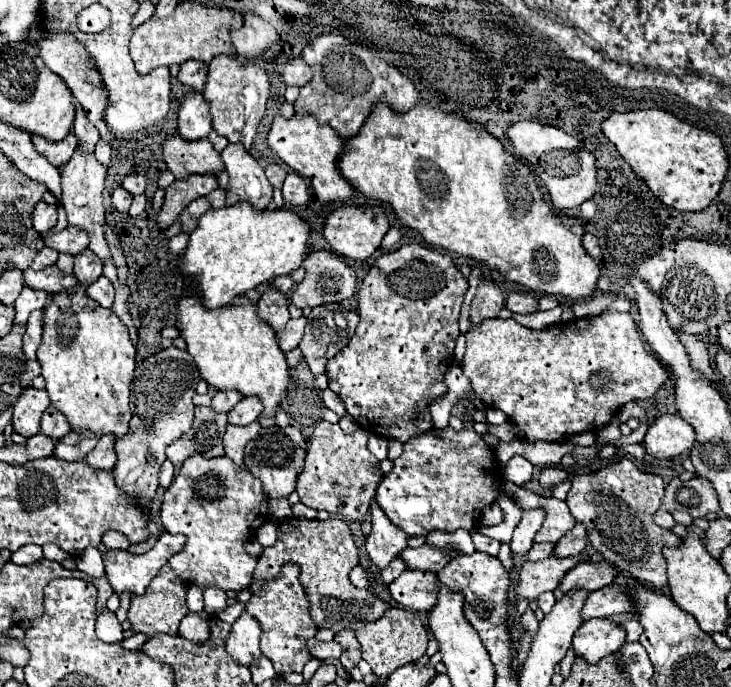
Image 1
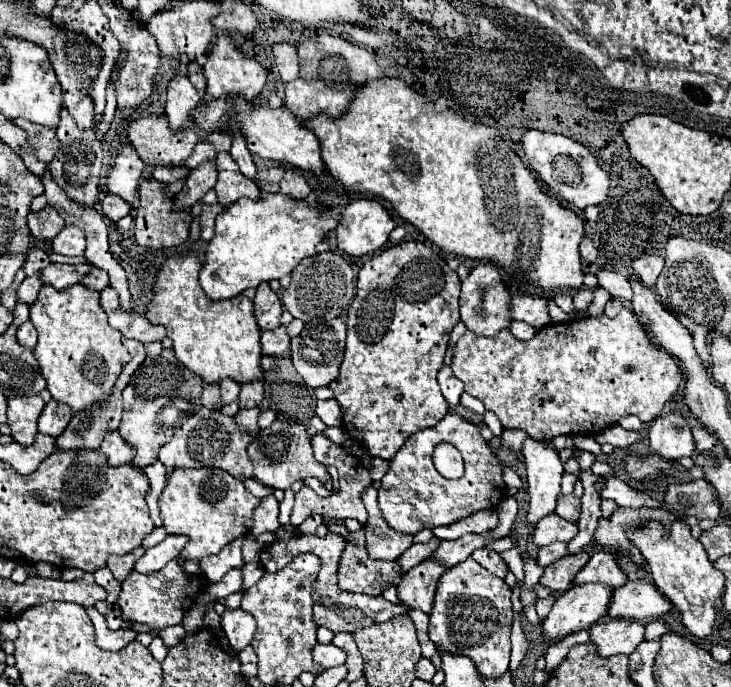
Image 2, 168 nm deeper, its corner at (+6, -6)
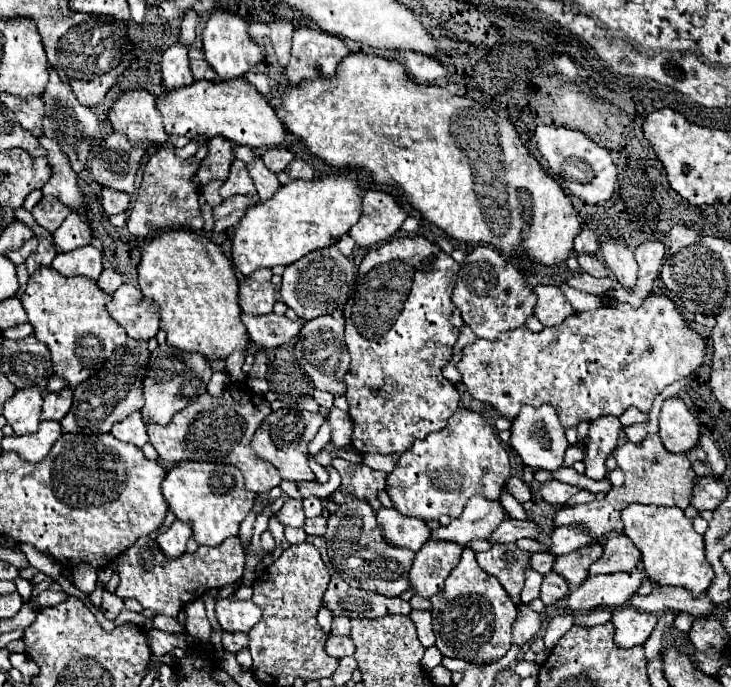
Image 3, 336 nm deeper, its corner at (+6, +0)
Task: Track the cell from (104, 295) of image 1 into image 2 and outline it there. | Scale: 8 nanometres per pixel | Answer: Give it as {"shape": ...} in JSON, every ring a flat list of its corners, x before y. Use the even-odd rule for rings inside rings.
{"shape":[[110,286,100,292,100,304,108,316,108,324,112,328,118,328,124,338,148,344,148,342,160,342,166,336,166,330,162,326,154,326,144,316,124,310,120,306,118,292]]}

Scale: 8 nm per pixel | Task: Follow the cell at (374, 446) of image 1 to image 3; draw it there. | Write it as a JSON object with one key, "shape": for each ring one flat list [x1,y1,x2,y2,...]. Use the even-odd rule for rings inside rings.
{"shape":[[380,508,376,512,376,520,382,528,382,536,386,538,386,542,396,548,410,548,418,552,420,546,430,538,430,528,426,526,426,522,406,518,392,508]]}

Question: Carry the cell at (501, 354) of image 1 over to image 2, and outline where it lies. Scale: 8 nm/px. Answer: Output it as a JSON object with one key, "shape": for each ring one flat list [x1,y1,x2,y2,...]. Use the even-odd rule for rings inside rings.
{"shape":[[624,308,616,318,600,314,596,318,586,316,562,324,550,324,526,342,514,338,508,328,490,338,468,330,456,344,450,368,454,376,464,382,466,392,478,398,486,410,492,410,506,430,524,430,536,440,556,438,560,434,596,436,614,426,626,414,634,414,642,422,652,422,664,404,676,394,684,378,676,360,648,338,644,324,628,308]]}

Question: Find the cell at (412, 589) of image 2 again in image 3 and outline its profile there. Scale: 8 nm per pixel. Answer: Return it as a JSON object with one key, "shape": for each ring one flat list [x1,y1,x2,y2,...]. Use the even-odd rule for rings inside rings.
{"shape":[[426,542,414,558,412,570,408,574,410,590,420,594,422,598,432,598,442,590,442,584,450,570,458,564,462,554,462,546,458,544,434,544]]}

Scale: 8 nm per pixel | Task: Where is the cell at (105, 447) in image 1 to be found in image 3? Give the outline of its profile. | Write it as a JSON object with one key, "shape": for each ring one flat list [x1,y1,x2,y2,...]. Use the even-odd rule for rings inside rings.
{"shape":[[134,412,130,414,126,420,118,422,112,426,112,436,118,438,120,442,132,442,134,446,142,448,146,442,148,442,148,432,146,432,146,426,142,422,142,416,140,412]]}

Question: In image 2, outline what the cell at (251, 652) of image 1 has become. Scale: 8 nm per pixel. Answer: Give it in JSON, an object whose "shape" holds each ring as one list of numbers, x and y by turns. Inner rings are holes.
{"shape":[[226,608,220,618,222,618,220,620,222,630,224,630,232,648,242,650,244,646,250,644,254,632,256,632,256,620,250,612,244,612,240,608,236,608,236,610]]}

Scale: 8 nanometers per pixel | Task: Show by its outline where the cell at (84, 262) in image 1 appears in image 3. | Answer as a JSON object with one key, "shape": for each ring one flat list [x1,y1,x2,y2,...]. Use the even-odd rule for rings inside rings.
{"shape":[[104,268,104,270,102,270,102,274,100,274,100,278,96,280,98,288,100,288,100,290,104,290,106,294,114,294,114,292,116,292,116,288,118,288,122,282,124,282,124,280,122,280,122,276,120,276,118,272,114,272,112,268]]}

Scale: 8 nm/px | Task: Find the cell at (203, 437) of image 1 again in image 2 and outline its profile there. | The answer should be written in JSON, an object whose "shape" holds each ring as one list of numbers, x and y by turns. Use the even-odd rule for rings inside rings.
{"shape":[[200,408,192,414,172,436,172,440,162,446,158,460,168,468,222,468,234,478,254,478,254,466,248,458,248,444,256,434,242,430,234,416,226,416,220,410]]}

